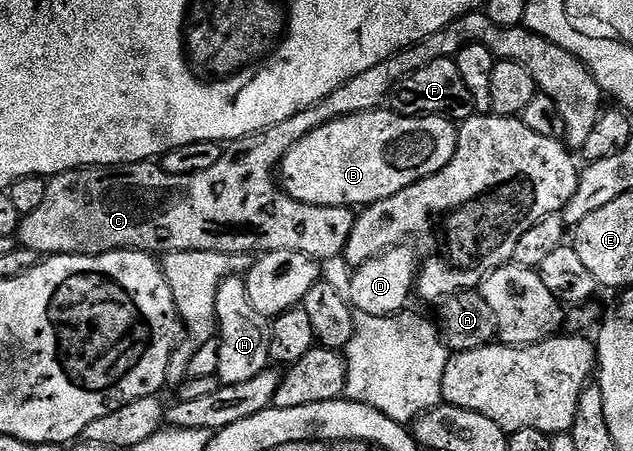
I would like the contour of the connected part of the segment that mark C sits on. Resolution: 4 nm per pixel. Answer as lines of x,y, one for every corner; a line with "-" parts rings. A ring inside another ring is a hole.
335,92
313,108
294,114
294,118
286,118
286,122
278,122
266,130
231,141
230,150
225,151
224,156
218,158
218,163
210,166
210,170
202,170
202,174
168,174
156,162
93,166
62,172
48,180
42,206
38,206
34,214
21,219
19,243
32,252
48,256
101,256
121,250
149,254
182,250
263,254
274,250
294,250
317,262
343,256
346,242
356,225
357,213
338,206
318,206
290,198
274,175
284,155
303,136
345,115
342,97
340,92
-
60,220
64,220
65,226
72,228
72,232
64,232

